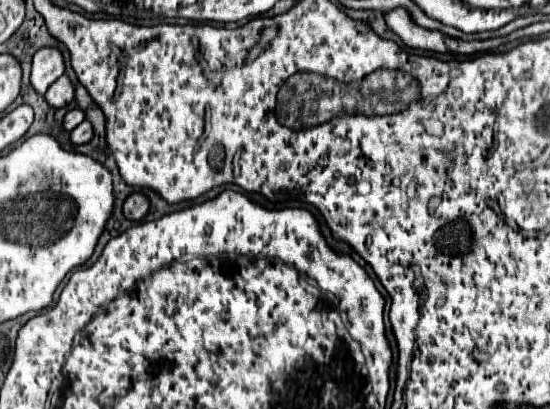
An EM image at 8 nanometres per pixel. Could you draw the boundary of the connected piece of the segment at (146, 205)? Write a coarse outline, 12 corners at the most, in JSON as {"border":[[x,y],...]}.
{"border":[[132,193],[124,201],[124,215],[140,221],[150,199],[142,193]]}

